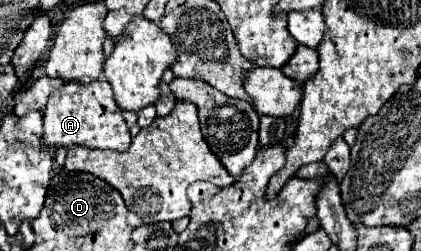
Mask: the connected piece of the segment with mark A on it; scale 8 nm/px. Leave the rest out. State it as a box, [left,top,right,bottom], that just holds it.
[43,80,131,152]

